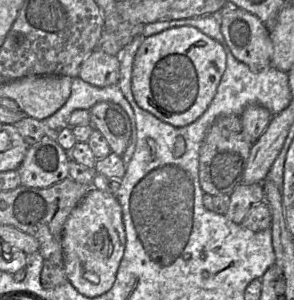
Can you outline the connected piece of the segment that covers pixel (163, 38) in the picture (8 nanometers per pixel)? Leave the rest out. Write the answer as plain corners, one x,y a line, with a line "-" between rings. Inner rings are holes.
191,26
173,27
144,38
133,61
131,89
140,108
174,127
184,127
206,111
225,69
226,53
218,41

